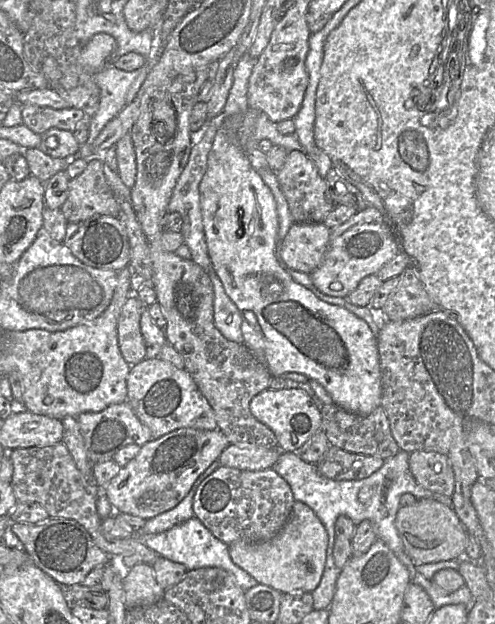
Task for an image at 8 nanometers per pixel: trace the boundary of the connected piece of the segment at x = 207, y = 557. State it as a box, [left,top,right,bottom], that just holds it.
[132,516,258,591]

